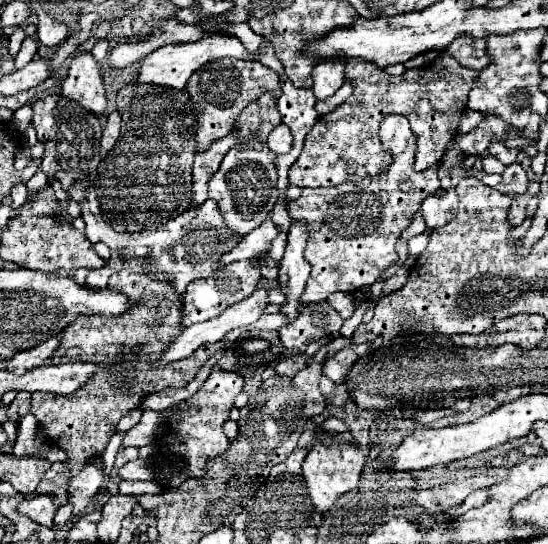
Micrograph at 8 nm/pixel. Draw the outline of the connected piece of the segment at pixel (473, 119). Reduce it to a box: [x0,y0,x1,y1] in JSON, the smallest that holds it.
[459,110,483,134]

